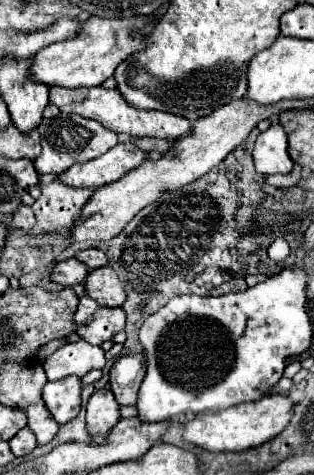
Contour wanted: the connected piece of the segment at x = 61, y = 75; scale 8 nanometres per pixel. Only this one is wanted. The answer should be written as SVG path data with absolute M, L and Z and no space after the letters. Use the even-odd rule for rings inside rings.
M90 16L84 22L84 30L80 30L80 34L76 34L76 38L68 38L62 40L58 44L46 46L44 50L38 50L34 60L34 66L30 70L30 76L36 82L48 84L48 86L64 86L64 88L80 88L80 86L102 86L104 80L108 80L116 66L120 62L124 62L128 56L132 56L134 52L140 52L142 48L148 46L148 36L146 34L136 34L136 38L132 38L132 34L128 34L128 26L132 26L132 22L144 22L144 18L152 18L150 16L132 16L132 18L96 18Z

